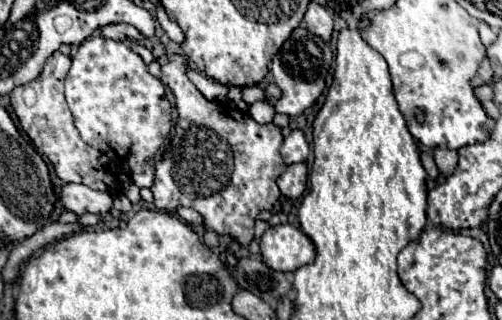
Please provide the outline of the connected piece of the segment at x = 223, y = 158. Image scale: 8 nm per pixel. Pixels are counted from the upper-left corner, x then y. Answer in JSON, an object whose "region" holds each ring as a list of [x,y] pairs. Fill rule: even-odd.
{"region":[[[167,55],[169,63],[161,67],[161,81],[171,89],[175,97],[175,107],[177,107],[177,121],[175,121],[175,131],[165,147],[161,159],[155,163],[155,179],[153,179],[153,195],[155,201],[153,205],[159,211],[165,213],[175,213],[179,207],[191,207],[203,215],[203,225],[209,231],[215,231],[219,235],[231,235],[235,237],[243,247],[247,247],[253,239],[253,227],[255,219],[261,211],[271,209],[277,199],[281,197],[281,191],[277,187],[277,177],[285,171],[285,163],[279,155],[279,147],[283,143],[283,133],[281,127],[275,123],[259,125],[257,121],[251,119],[249,113],[243,113],[229,103],[211,103],[207,101],[199,89],[189,81],[187,69],[189,63],[181,55]]]}

